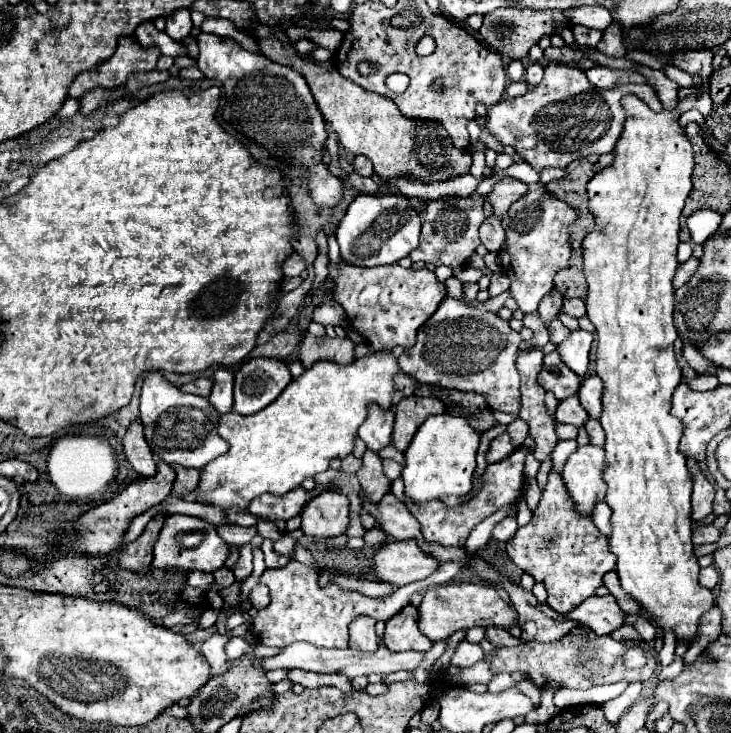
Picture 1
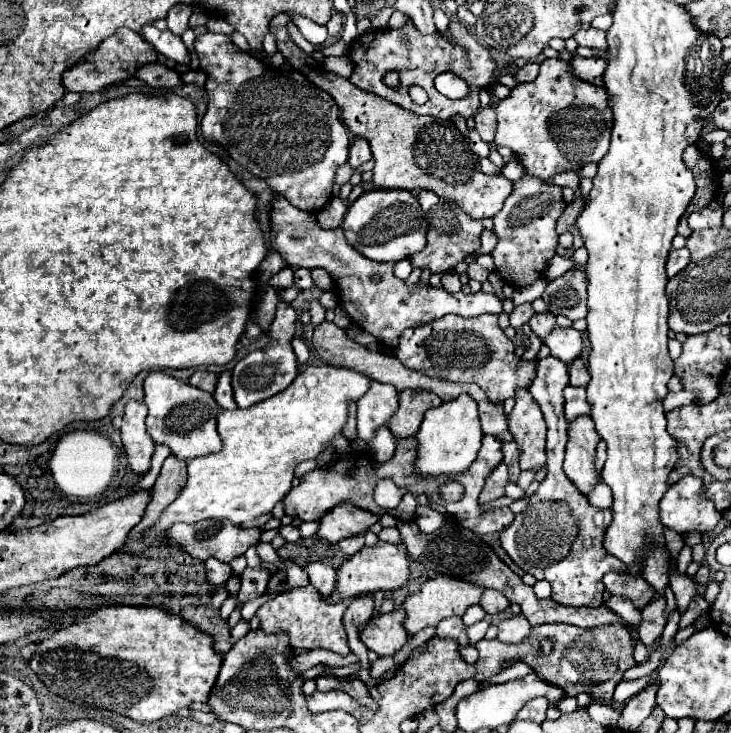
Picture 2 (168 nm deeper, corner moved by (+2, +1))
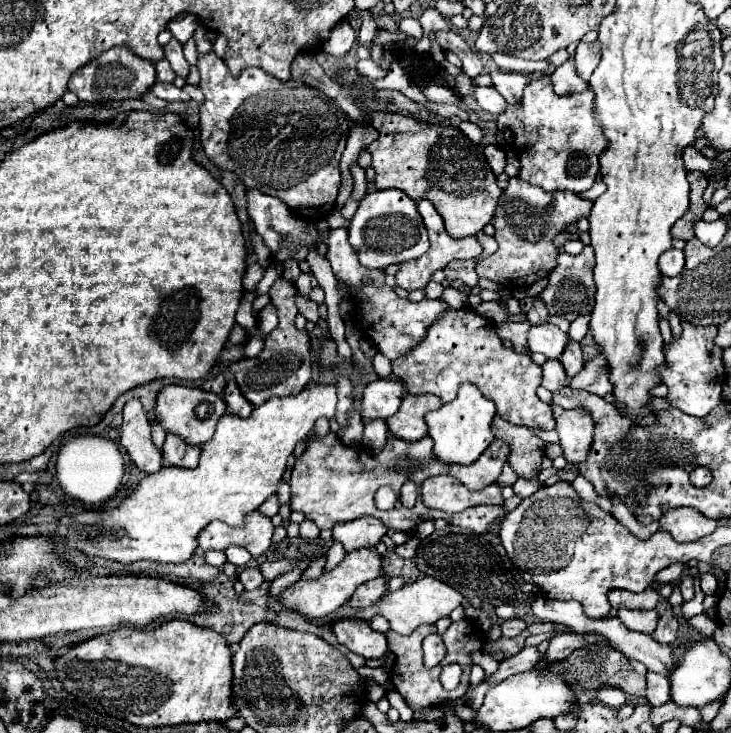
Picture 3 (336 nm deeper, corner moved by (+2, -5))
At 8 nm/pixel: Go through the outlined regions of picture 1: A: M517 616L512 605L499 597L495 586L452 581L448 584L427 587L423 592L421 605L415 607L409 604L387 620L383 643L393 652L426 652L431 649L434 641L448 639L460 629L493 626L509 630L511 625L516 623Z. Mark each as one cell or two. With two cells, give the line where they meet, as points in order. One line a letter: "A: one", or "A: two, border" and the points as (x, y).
A: two, border (418, 607), (417, 626), (423, 634), (433, 641)

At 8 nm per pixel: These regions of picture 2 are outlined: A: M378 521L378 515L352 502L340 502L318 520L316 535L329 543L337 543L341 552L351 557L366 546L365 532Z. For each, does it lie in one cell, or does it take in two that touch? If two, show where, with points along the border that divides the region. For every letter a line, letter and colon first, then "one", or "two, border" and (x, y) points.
A: two, border (364, 533), (357, 533), (349, 538), (345, 537), (337, 543)

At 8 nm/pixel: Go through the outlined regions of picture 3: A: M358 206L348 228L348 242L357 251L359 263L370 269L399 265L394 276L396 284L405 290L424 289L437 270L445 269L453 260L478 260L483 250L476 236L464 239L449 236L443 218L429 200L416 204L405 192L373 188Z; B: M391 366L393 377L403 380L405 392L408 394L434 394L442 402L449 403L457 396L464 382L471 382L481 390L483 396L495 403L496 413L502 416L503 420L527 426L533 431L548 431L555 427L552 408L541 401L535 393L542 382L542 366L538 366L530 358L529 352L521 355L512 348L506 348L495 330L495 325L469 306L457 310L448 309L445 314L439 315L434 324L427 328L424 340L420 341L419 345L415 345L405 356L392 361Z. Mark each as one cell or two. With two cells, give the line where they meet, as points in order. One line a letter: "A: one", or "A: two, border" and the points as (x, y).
A: two, border (417, 204), (416, 210), (426, 229), (428, 248), (419, 257), (406, 259), (398, 264)
B: one

